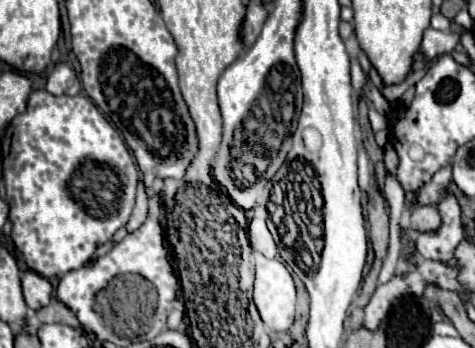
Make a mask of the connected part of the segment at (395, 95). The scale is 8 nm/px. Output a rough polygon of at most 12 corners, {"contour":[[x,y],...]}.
{"contour":[[404,83],[384,85],[382,95],[398,101],[406,91]]}

